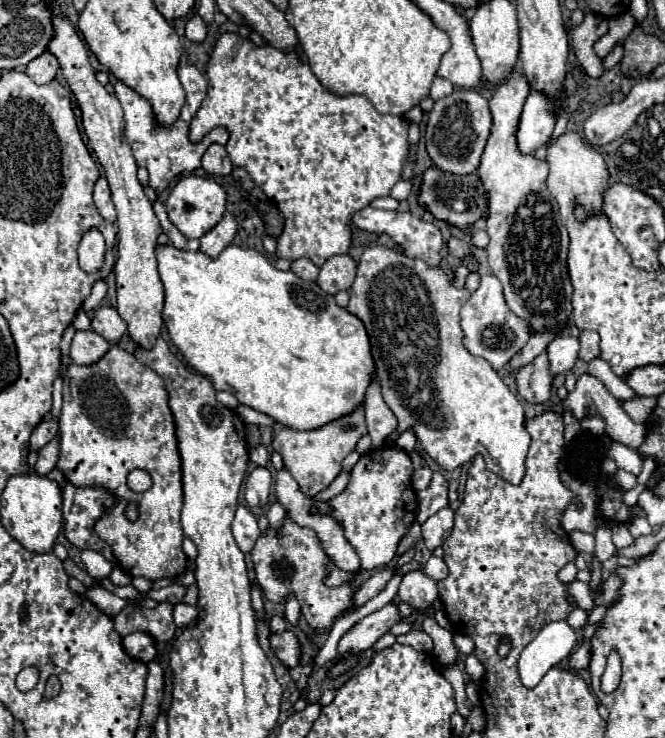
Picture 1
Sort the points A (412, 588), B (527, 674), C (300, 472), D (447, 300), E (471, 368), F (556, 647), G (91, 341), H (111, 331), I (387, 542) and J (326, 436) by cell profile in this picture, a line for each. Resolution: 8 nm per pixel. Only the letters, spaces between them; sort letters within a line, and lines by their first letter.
A
B F
C J
D E
G
H
I

